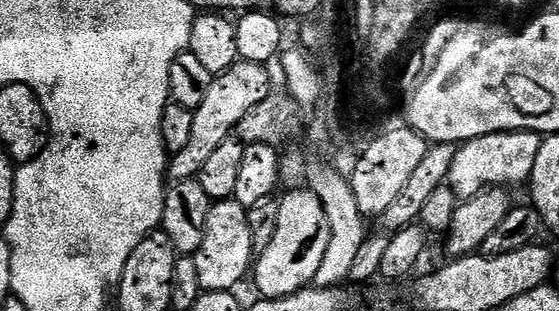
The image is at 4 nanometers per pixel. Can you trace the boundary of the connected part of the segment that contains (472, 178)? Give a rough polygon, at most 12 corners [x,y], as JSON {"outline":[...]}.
{"outline":[[496,131],[456,148],[457,200],[532,178],[541,136]]}

